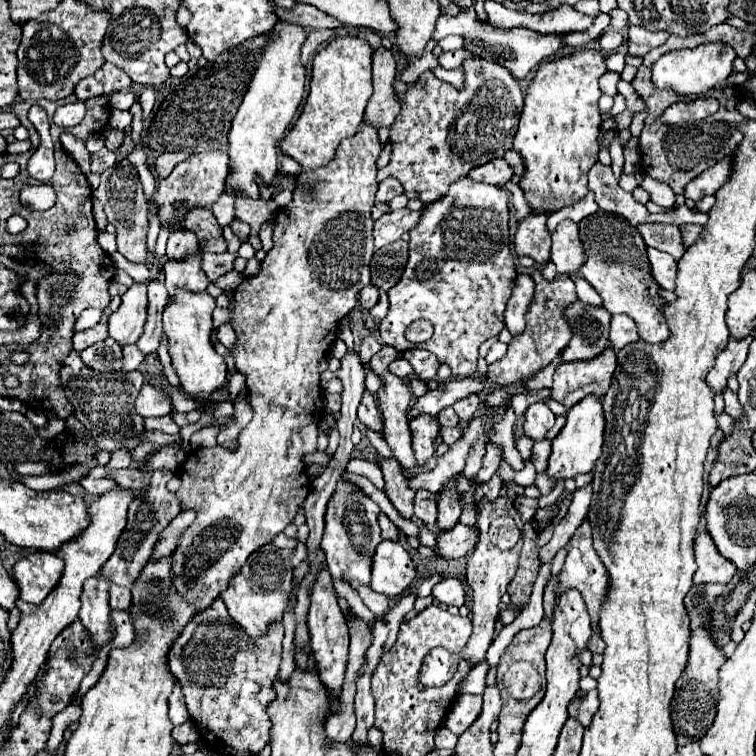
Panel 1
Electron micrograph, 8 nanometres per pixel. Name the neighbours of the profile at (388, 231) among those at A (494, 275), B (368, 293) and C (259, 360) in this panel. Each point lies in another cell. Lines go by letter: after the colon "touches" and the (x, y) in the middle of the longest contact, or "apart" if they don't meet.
A: touches (417, 223)
B: apart
C: touches (372, 235)

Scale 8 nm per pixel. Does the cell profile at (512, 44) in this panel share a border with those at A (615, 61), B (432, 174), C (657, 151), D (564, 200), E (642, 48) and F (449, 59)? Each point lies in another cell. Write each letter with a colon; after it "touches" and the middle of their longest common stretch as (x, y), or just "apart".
A: apart
B: touches (498, 63)
C: apart
D: touches (549, 59)
E: apart
F: touches (468, 51)

